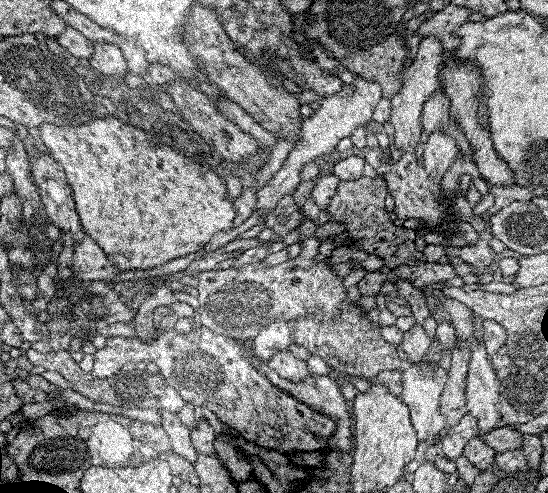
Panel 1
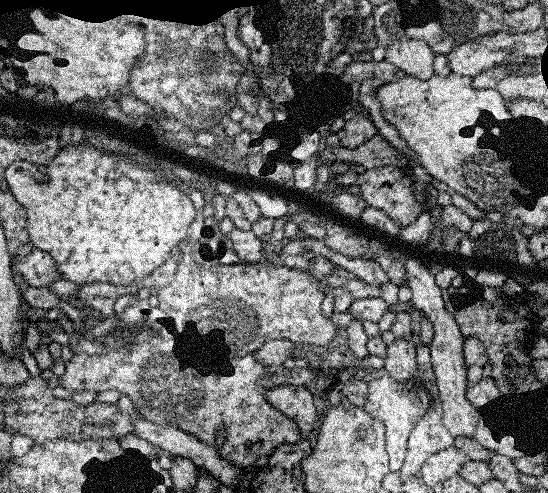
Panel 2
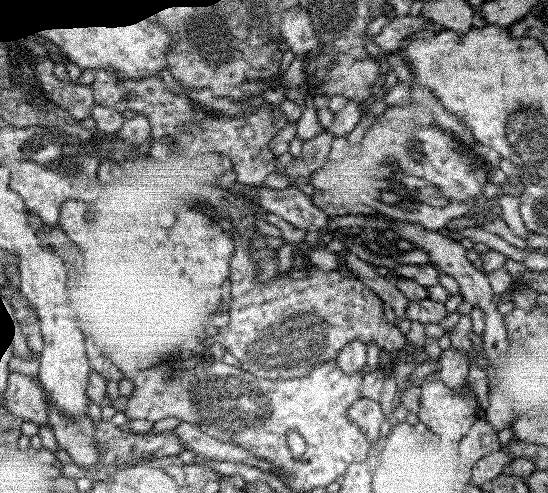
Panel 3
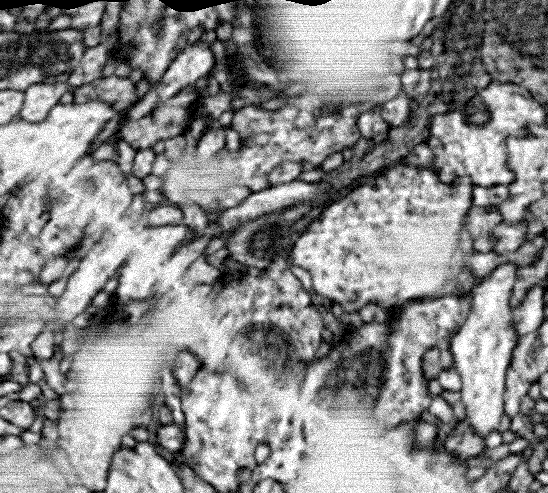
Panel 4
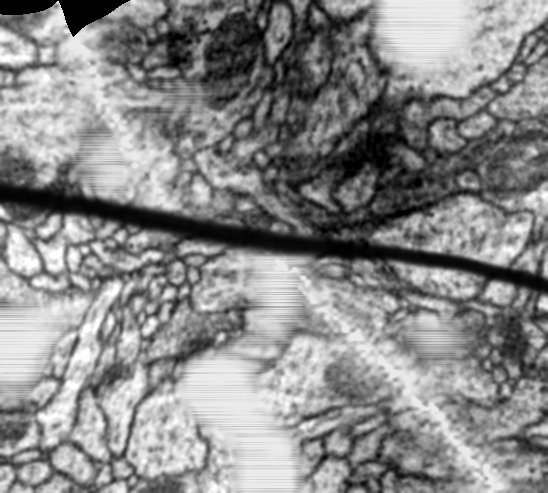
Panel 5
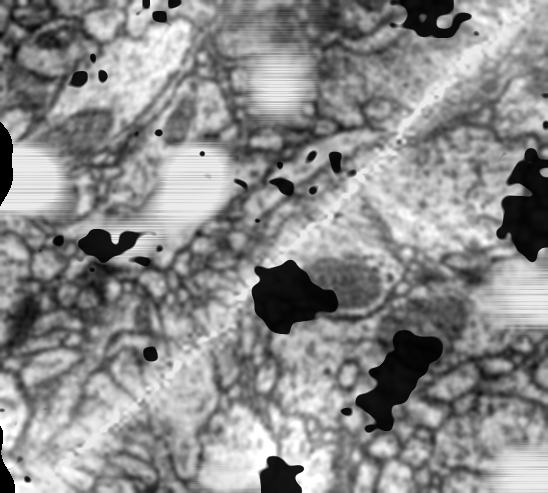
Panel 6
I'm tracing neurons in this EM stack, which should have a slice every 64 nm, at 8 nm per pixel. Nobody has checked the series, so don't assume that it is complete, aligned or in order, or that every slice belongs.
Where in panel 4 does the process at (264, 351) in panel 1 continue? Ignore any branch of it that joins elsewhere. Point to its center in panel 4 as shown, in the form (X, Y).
(183, 368)

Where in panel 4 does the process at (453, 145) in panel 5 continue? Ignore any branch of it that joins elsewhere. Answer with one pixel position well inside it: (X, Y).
(370, 123)

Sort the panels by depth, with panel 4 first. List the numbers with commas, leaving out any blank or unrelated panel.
4, 6, 3, 2, 5, 1

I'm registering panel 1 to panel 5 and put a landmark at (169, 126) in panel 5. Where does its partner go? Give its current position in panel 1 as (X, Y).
(407, 58)

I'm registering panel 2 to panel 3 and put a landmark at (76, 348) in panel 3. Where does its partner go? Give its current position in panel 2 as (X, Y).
(17, 308)

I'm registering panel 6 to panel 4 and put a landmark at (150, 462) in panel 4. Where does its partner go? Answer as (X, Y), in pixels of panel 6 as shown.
(243, 421)

